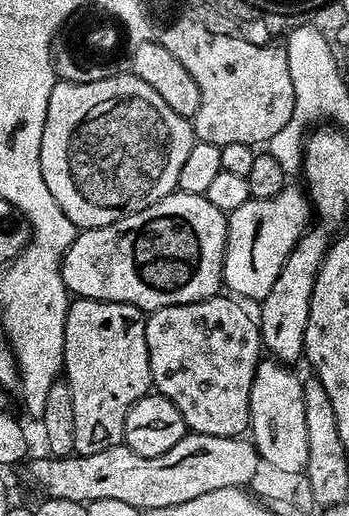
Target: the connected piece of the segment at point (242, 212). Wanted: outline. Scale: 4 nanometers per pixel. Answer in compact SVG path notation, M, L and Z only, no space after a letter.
M288 187L282 189L277 195L273 195L269 199L257 199L252 197L250 201L241 203L241 207L237 207L237 211L233 211L227 217L227 250L223 256L223 285L225 286L228 294L234 295L236 298L244 299L248 297L249 300L255 301L254 303L262 302L265 295L269 295L269 287L273 287L273 282L276 281L277 275L281 275L281 267L285 263L285 259L289 259L289 255L293 251L293 247L303 238L304 233L307 232L309 226L313 221L313 206L304 190L302 188L294 189L294 187Z

